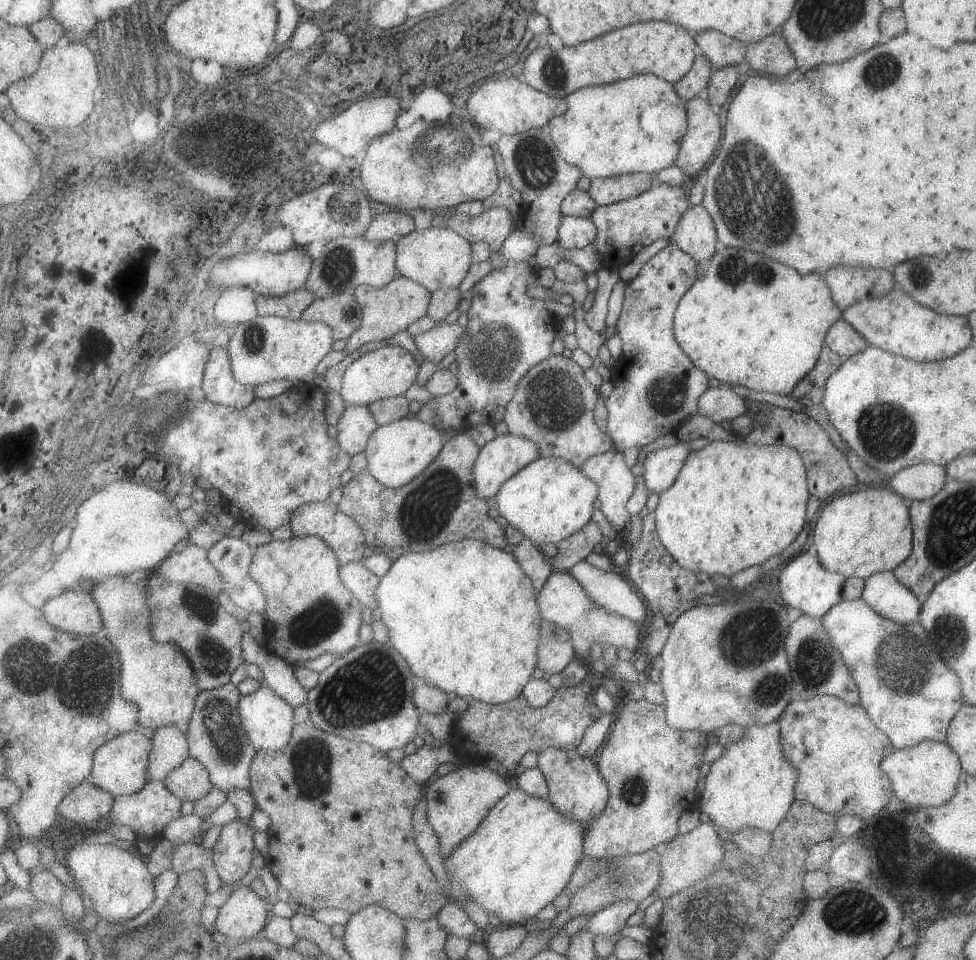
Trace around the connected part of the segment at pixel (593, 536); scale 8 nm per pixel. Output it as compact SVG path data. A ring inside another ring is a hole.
M590 521L580 532L570 536L558 544L558 554L552 558L555 570L571 570L594 550L596 544L604 544L606 537L602 535L600 526Z

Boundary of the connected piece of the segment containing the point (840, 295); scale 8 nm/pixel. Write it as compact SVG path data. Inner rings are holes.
M838 266L823 276L830 287L835 305L842 310L863 300L882 298L896 288L894 275L876 267Z

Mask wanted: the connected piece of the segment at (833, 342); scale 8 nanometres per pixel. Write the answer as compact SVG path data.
M842 318L834 322L826 333L825 346L839 355L851 357L862 352L868 344L867 340Z

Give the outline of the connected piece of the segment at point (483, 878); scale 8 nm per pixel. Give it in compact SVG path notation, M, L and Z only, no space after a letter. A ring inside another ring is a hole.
M522 788L513 790L491 811L486 820L461 846L445 853L451 880L462 882L486 912L494 910L504 923L524 925L565 892L584 854L582 827L556 810L551 799L535 797Z

